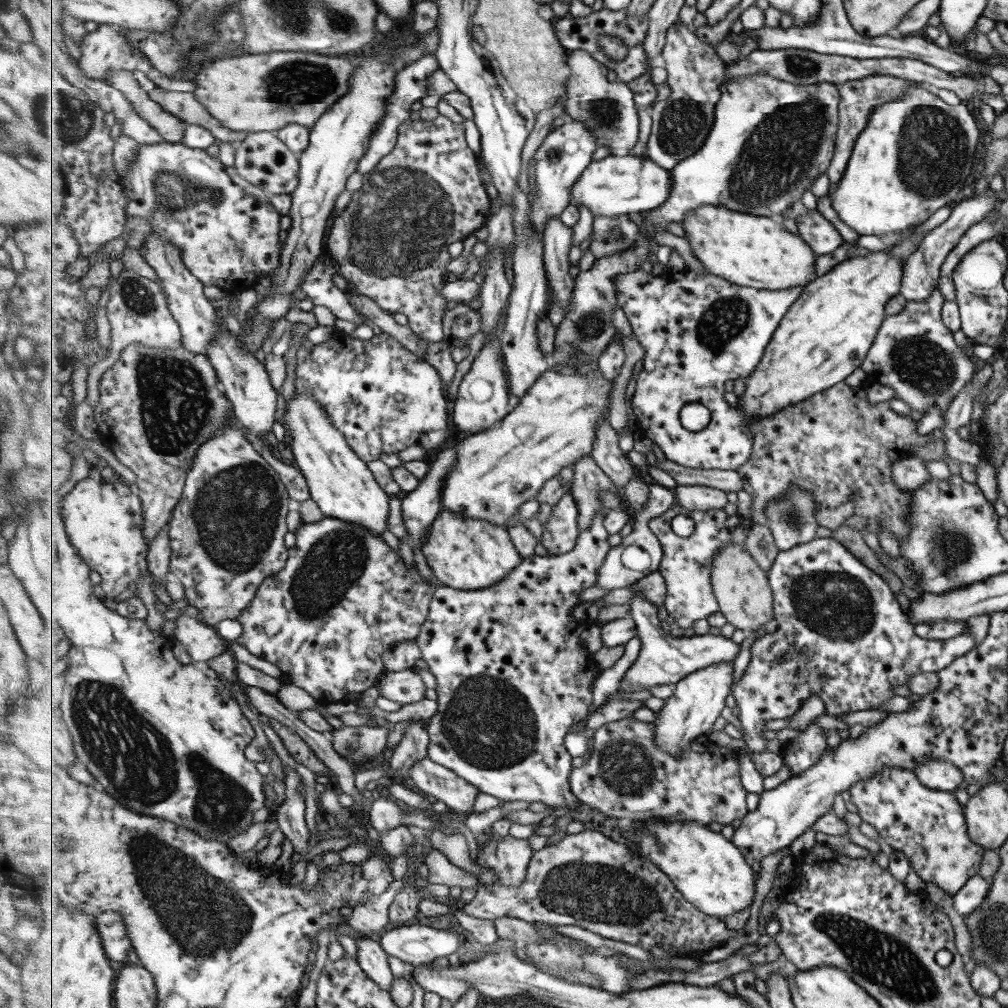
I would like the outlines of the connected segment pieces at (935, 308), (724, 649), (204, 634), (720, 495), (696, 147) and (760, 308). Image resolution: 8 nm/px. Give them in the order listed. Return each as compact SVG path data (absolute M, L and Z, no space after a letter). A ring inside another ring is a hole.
M935 288L927 300L919 302L909 300L897 314L886 315L873 338L872 348L868 350L865 360L861 362L864 374L876 374L877 383L889 386L897 398L908 404L910 410L916 410L922 415L929 405L937 405L943 414L951 399L959 393L961 387L967 385L979 368L979 364L970 356L968 350L961 348L953 341L953 333L941 320L940 310L944 303L939 290Z
M636 594L634 602L630 603L629 616L633 618L638 629L641 648L635 662L631 664L621 679L619 688L605 699L605 703L619 698L621 693L633 693L641 690L653 688L661 685L677 685L681 680L689 677L697 670L717 666L721 662L733 662L741 653L741 646L733 642L731 638L722 635L692 635L690 637L673 637L669 632L661 628L659 616L657 616L657 606L653 605L644 594Z
M184 610L176 618L174 624L175 638L181 643L186 652L191 656L191 661L205 661L219 656L221 652L229 650L229 643L225 638L216 633L213 627L207 625L203 621L191 618L184 614Z
M677 484L673 489L677 498L676 504L692 511L722 509L730 501L728 492L712 486Z
M679 20L669 27L662 55L666 61L666 84L670 86L670 96L666 101L656 102L652 109L652 133L647 157L665 169L673 170L685 158L697 153L712 133L728 63L717 53L716 47L707 45L695 33L693 26Z
M642 269L617 276L619 308L625 312L632 333L645 349L643 370L638 374L632 394L632 410L637 432L650 438L673 462L697 470L739 470L753 454L752 424L741 407L733 407L725 400L726 382L737 378L748 379L759 366L761 358L780 328L789 309L801 297L803 288L785 290L757 289L739 286L713 274L697 274L685 269L677 273L661 271L657 276ZM692 402L700 402L711 410L709 426L701 432L691 432L682 426L681 409Z

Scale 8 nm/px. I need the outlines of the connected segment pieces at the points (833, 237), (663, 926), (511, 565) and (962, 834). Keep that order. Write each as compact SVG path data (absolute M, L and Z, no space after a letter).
M816 209L798 216L795 222L798 232L809 243L809 249L813 250L813 254L822 255L841 245L840 234Z
M590 827L579 834L564 836L558 843L536 851L533 856L527 878L521 886L501 886L496 882L479 884L473 900L462 905L462 909L475 918L485 920L496 921L498 918L511 916L530 923L574 924L603 938L627 942L647 950L652 946L659 946L679 958L699 959L711 948L721 947L729 938L744 935L744 929L729 930L723 920L707 916L703 910L689 902L659 865L635 856L629 846L615 842Z
M442 508L431 526L422 553L437 582L456 590L484 590L499 585L508 578L524 559L511 542L507 526L497 526L485 520L465 518Z
M893 766L893 768L881 768L865 782L855 782L853 786L849 786L848 793L849 800L856 806L856 813L861 817L861 821L871 825L891 849L903 852L909 861L911 870L923 882L932 883L952 895L963 886L969 877L978 874L979 863L981 863L985 848L969 840L963 806L959 805L953 792L929 790L921 786L913 771L901 770Z

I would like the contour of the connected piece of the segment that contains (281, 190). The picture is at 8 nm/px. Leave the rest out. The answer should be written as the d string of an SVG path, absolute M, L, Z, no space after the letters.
M273 131L249 133L245 140L238 142L233 167L247 182L255 183L271 196L292 195L299 186L300 156L291 151Z

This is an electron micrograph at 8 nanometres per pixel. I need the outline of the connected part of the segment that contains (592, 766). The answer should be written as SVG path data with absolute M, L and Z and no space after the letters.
M623 718L617 722L611 722L598 729L595 736L592 738L592 754L589 761L579 768L574 768L570 780L573 792L585 804L585 807L593 808L602 814L611 814L615 818L633 818L633 820L643 821L647 818L662 817L667 818L667 821L684 821L684 822L697 822L701 825L708 826L711 822L717 822L720 825L737 825L738 819L743 819L747 816L747 798L748 790L743 786L741 778L741 762L739 762L739 754L737 749L730 749L723 746L714 744L713 742L706 743L706 750L704 752L697 752L689 750L683 756L675 758L671 754L667 754L663 748L659 748L655 744L655 724L640 722L633 718Z

